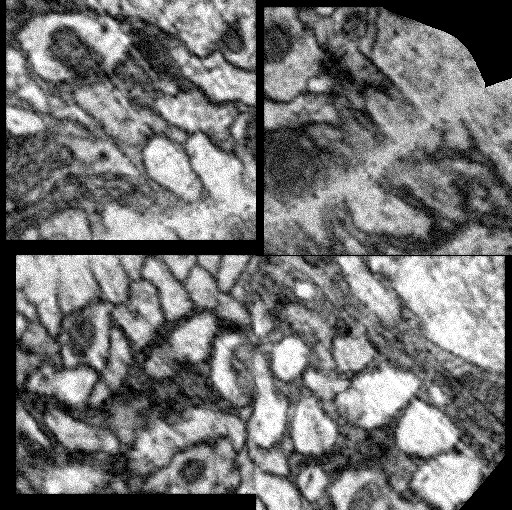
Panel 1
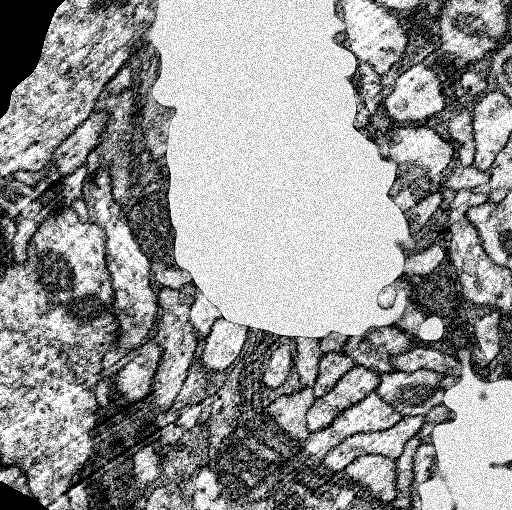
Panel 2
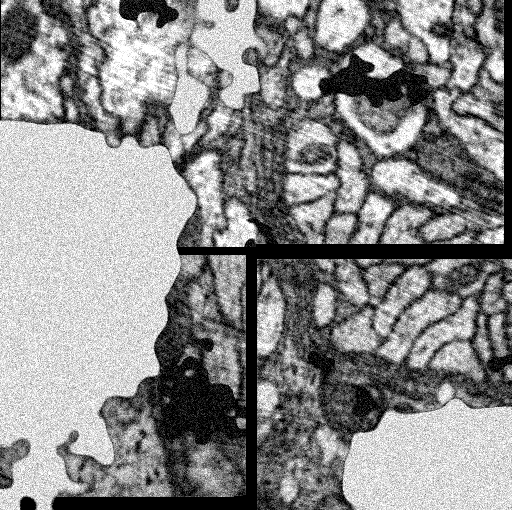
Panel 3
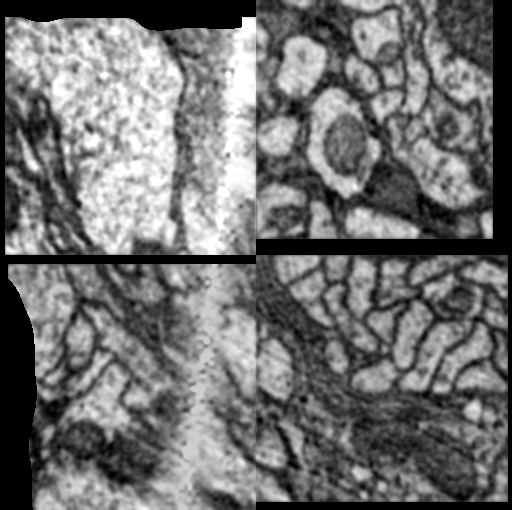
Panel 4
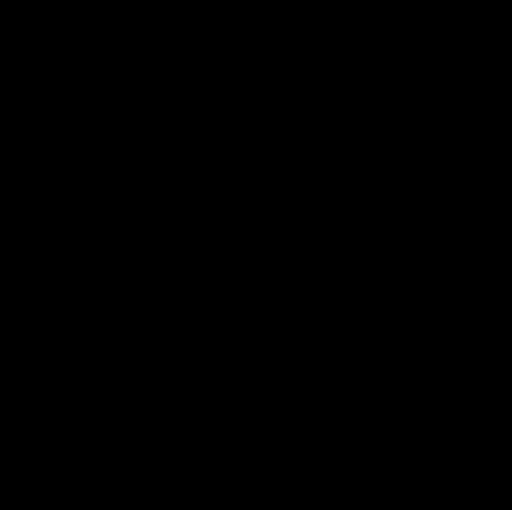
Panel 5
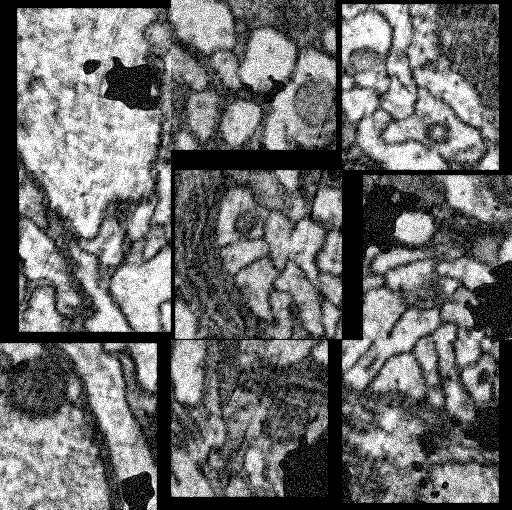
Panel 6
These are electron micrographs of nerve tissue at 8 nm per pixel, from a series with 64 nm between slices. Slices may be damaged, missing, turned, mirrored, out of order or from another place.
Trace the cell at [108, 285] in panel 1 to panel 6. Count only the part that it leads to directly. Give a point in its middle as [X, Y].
[381, 309]

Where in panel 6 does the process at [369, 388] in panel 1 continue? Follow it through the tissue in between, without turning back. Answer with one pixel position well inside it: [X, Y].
[206, 25]

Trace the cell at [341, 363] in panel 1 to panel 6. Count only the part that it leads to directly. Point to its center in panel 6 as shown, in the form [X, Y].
[180, 63]

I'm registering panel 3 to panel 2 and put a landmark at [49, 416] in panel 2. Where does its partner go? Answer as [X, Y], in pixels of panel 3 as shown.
[127, 468]

